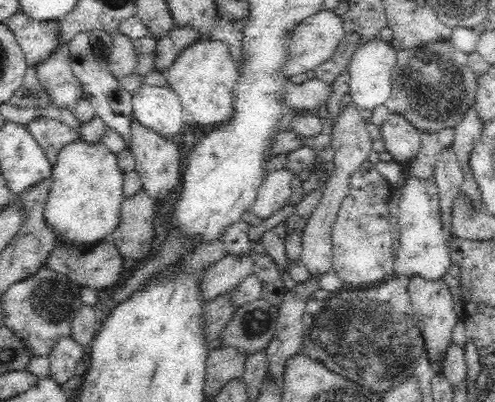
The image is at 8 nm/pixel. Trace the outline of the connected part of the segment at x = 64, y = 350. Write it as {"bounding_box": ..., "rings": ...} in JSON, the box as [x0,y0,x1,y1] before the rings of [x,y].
{"bounding_box":[49,336,84,385],"rings":[[[72,336],[60,338],[49,354],[49,375],[60,385],[75,376],[76,366],[84,358],[84,348]]]}

